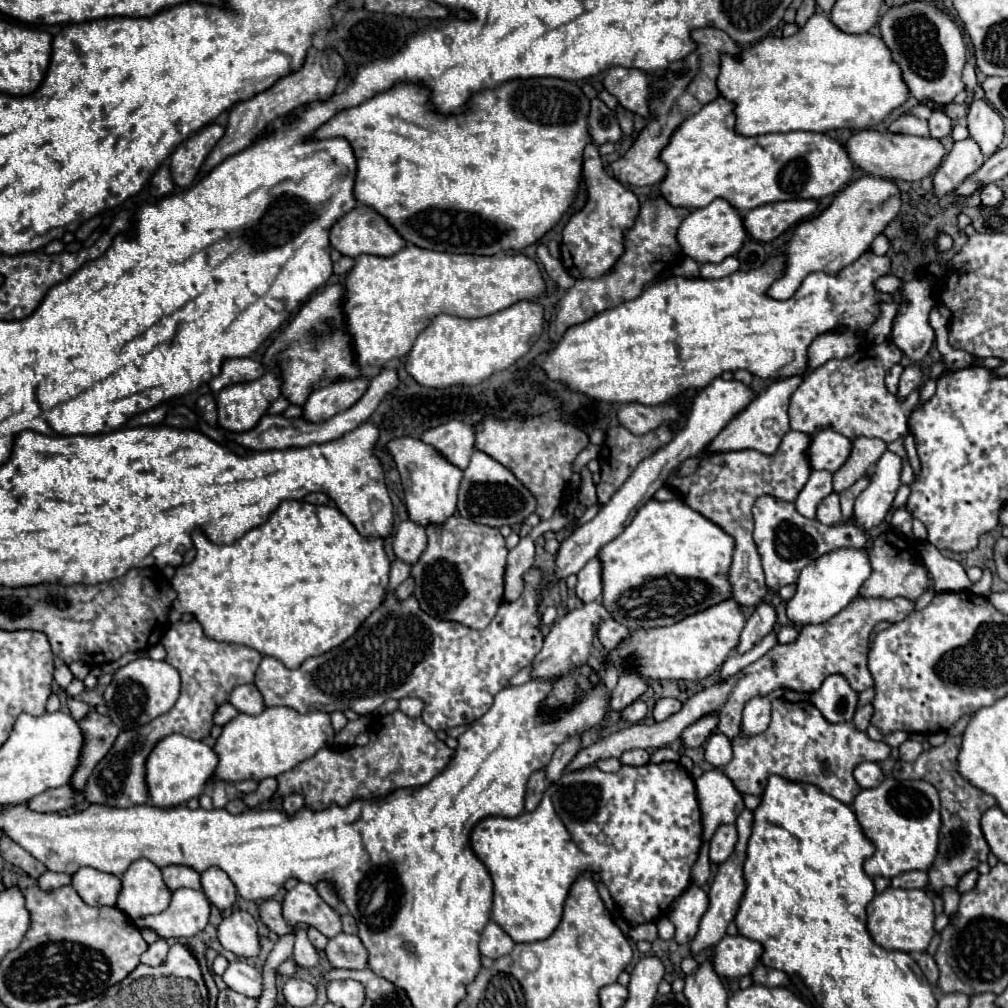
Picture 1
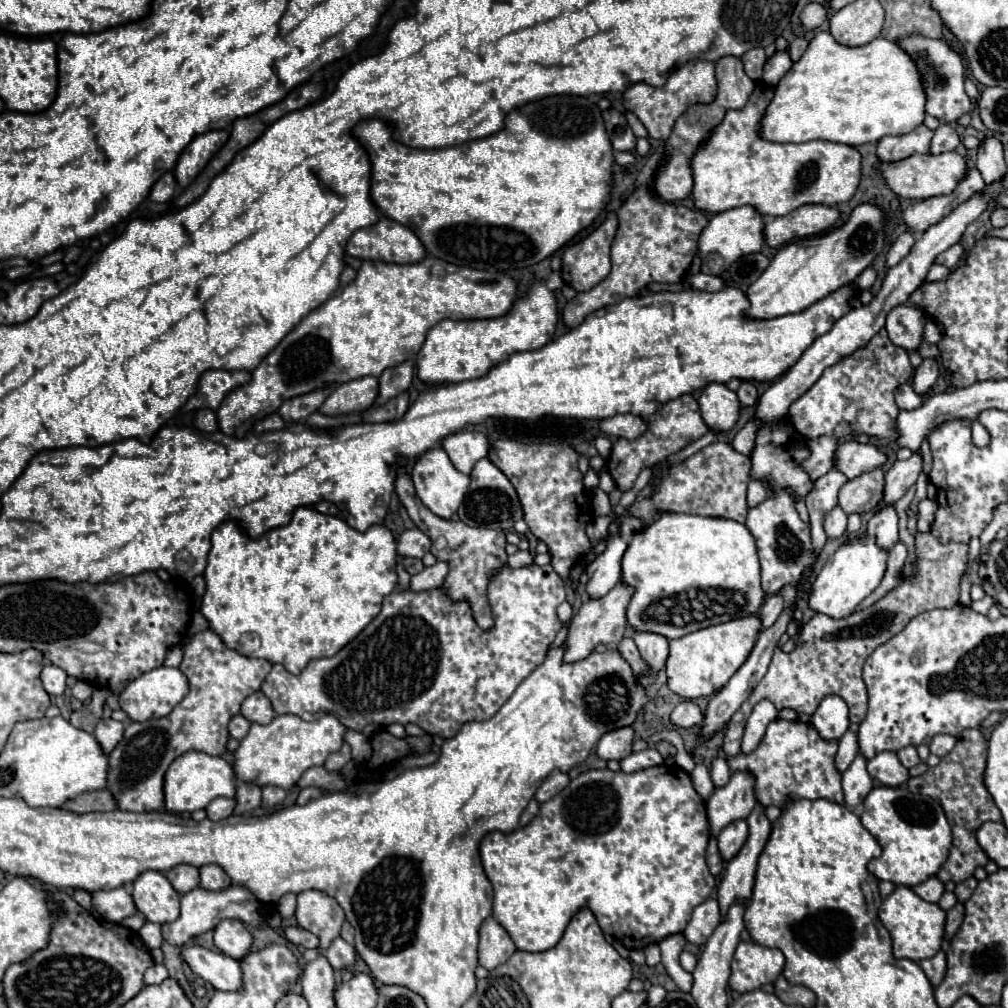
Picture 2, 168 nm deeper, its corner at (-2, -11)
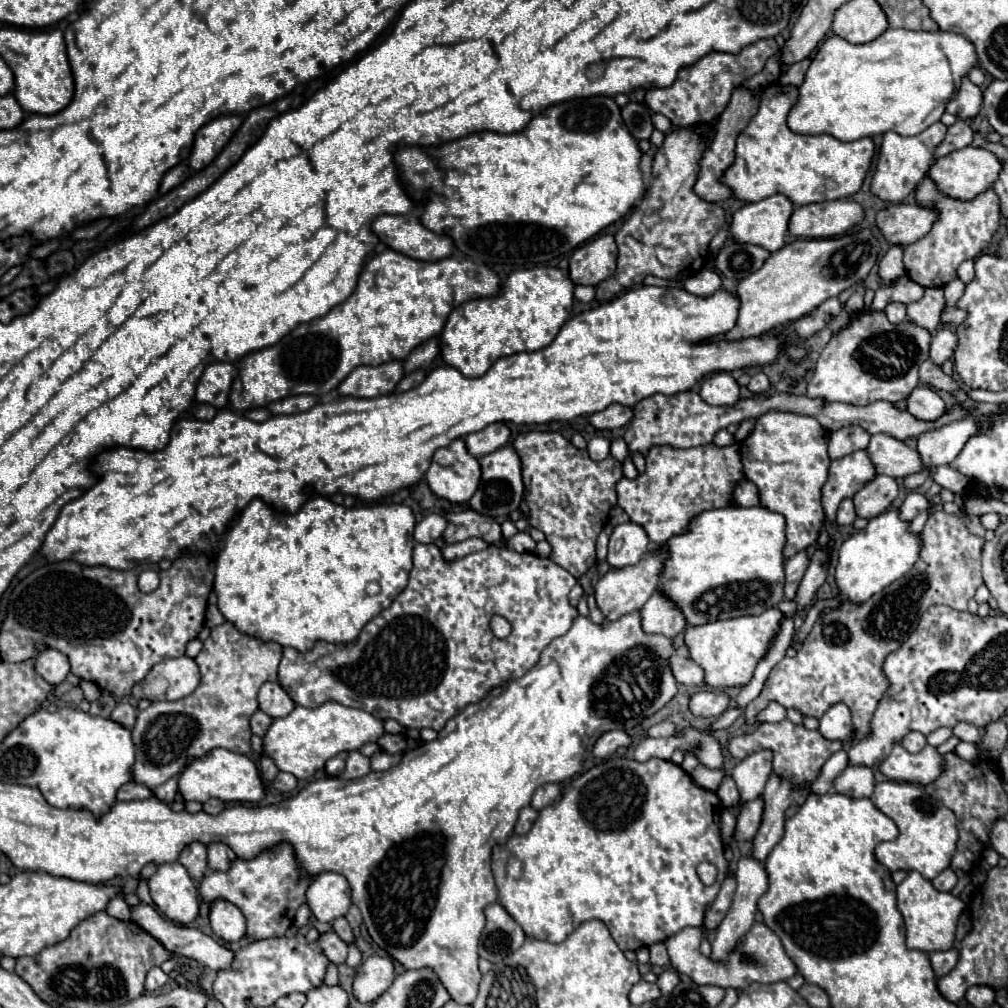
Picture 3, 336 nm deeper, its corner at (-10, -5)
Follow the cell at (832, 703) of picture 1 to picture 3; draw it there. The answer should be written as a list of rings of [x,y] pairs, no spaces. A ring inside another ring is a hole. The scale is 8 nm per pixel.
[[[845,703],[831,705],[825,715],[819,719],[819,731],[827,739],[841,739],[845,741],[851,733],[851,711]]]

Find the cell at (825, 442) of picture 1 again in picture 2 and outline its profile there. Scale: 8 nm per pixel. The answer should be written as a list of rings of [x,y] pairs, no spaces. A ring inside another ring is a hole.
[[[845,441],[839,445],[835,461],[837,461],[835,467],[841,473],[845,473],[849,479],[855,479],[863,473],[883,467],[887,463],[887,455],[873,443],[861,445],[855,441]]]

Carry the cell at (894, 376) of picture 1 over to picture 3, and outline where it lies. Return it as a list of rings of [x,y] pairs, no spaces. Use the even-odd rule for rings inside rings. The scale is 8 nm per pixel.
[[[917,385],[911,395],[907,397],[907,409],[917,417],[925,421],[935,421],[945,411],[943,399],[927,385]]]

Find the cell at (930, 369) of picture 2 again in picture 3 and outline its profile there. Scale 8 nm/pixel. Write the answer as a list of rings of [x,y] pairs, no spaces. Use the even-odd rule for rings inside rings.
[[[947,327],[939,329],[937,335],[931,339],[931,361],[937,365],[937,367],[943,367],[943,363],[947,359],[951,359],[953,355],[953,349],[955,349],[955,333]]]

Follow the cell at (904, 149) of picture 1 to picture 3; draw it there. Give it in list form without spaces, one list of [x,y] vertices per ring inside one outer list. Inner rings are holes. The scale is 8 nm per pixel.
[[[963,147],[963,149],[951,151],[945,157],[935,159],[935,163],[929,167],[927,175],[935,181],[937,189],[941,193],[945,193],[947,197],[969,201],[969,199],[975,199],[979,193],[987,191],[993,185],[999,169],[1001,169],[1001,163],[991,151],[981,149],[981,147]]]

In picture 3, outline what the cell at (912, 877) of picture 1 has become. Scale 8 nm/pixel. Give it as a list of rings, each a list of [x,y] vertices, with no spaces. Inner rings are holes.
[[[945,869],[945,871],[941,871],[933,881],[933,887],[937,889],[937,891],[951,891],[953,887],[955,887],[955,883],[957,883],[957,877],[955,877],[955,873],[951,871],[951,869]]]

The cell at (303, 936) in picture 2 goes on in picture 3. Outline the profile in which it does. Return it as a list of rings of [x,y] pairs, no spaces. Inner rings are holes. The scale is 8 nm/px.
[[[327,931],[319,935],[319,947],[323,949],[323,953],[327,955],[327,959],[331,963],[345,963],[347,959],[347,945],[339,939],[339,935],[335,935],[335,931]]]

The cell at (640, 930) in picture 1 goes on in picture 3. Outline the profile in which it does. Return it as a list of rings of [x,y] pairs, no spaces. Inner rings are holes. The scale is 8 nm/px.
[[[655,943],[649,947],[651,951],[651,965],[657,965],[657,967],[669,967],[669,955],[667,955],[667,949],[663,943]]]

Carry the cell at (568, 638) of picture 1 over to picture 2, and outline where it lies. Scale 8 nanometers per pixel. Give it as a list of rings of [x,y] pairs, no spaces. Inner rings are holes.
[[[619,581],[607,595],[603,595],[599,599],[589,599],[581,605],[581,609],[571,619],[569,635],[565,639],[565,645],[567,645],[565,661],[567,663],[585,659],[599,643],[603,643],[609,649],[615,649],[619,645],[619,641],[623,639],[623,633],[627,631],[625,611],[627,611],[627,605],[629,605],[633,593],[635,593],[635,589],[631,589],[631,585],[623,585],[623,581]]]

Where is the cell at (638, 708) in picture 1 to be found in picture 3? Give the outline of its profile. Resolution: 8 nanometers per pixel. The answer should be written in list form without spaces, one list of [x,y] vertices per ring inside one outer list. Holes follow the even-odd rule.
[[[607,731],[603,733],[595,747],[593,747],[593,755],[599,757],[599,759],[607,759],[611,757],[619,747],[631,747],[631,737],[625,733],[625,731]]]

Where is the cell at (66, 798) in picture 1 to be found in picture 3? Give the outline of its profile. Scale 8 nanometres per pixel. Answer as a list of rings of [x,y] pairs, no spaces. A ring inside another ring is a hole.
[[[133,781],[125,783],[119,791],[117,791],[117,801],[135,801],[135,799],[147,799],[151,797],[151,791],[143,785],[137,785]]]

